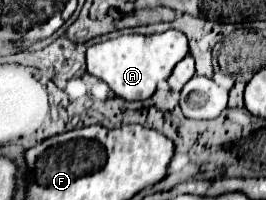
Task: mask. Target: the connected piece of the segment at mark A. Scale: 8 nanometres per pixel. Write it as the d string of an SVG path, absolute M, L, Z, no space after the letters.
M174 29L156 35L122 35L92 45L86 51L86 69L90 75L106 81L118 97L126 101L140 101L148 99L156 91L158 83L170 77L176 63L182 61L188 51L190 47L186 35Z

